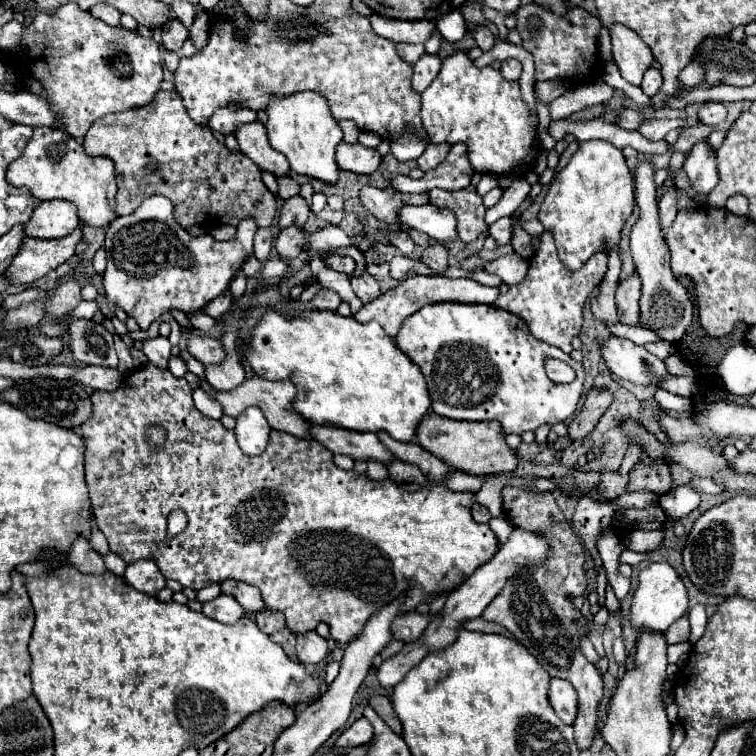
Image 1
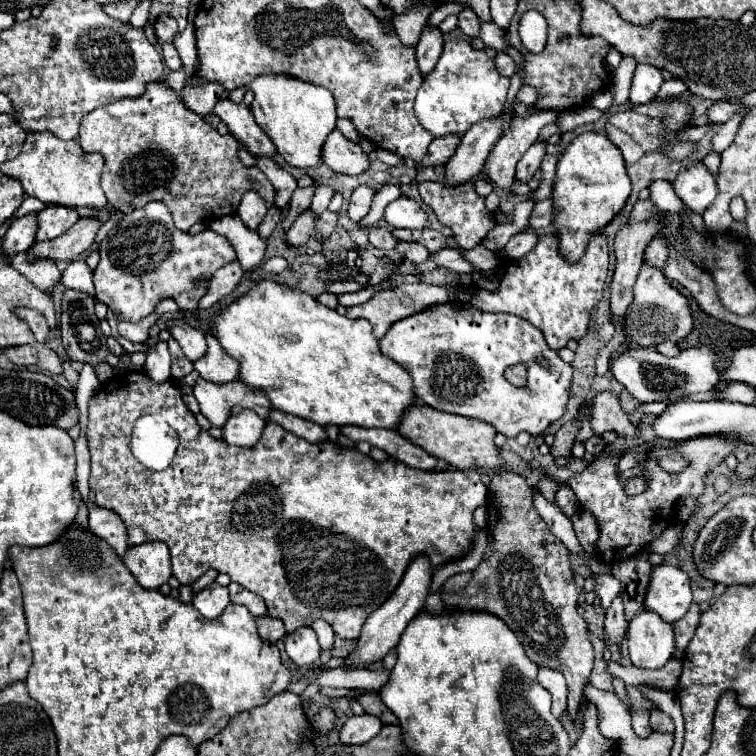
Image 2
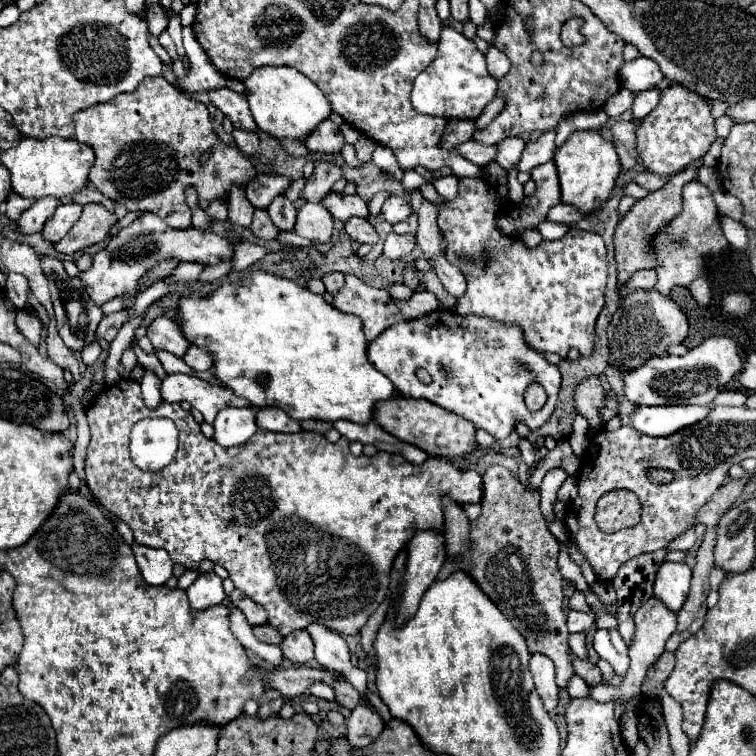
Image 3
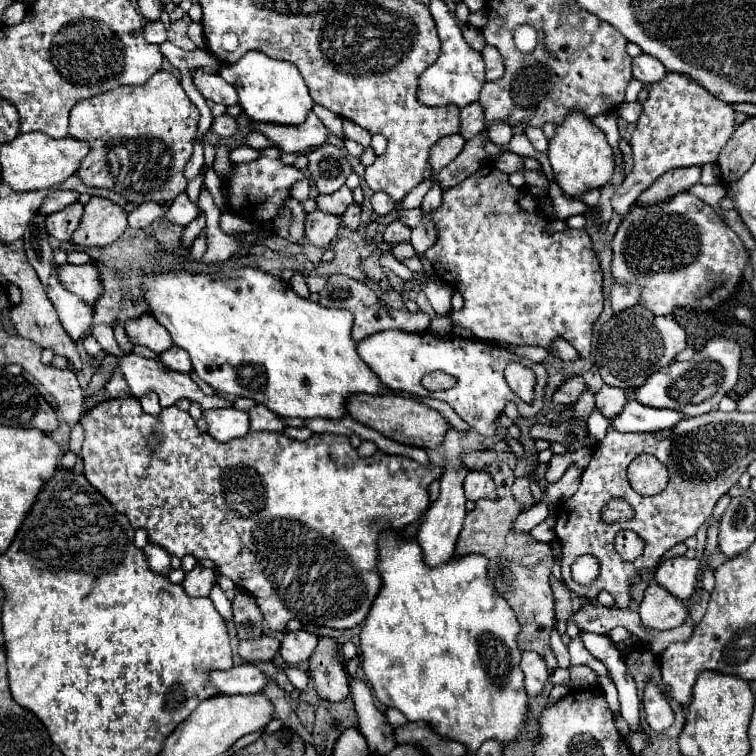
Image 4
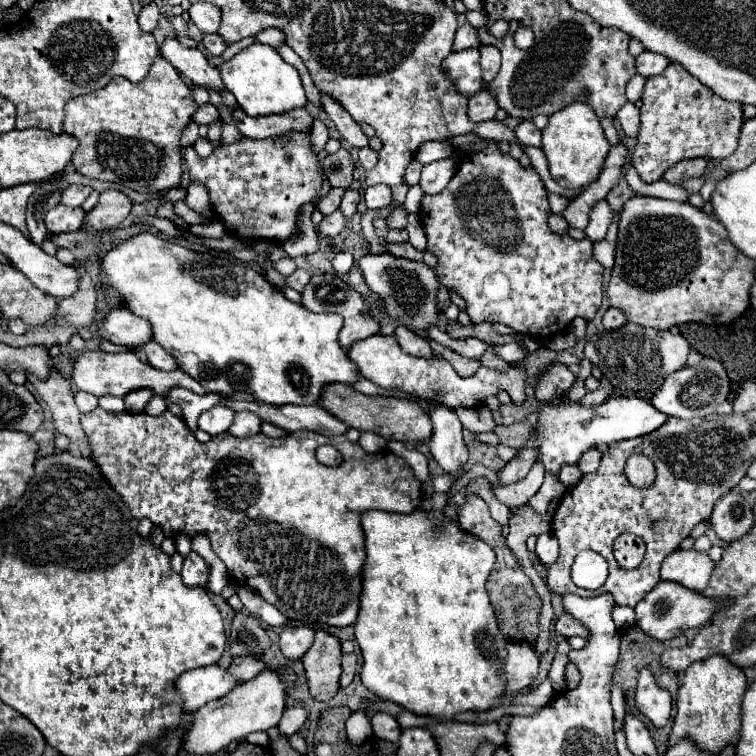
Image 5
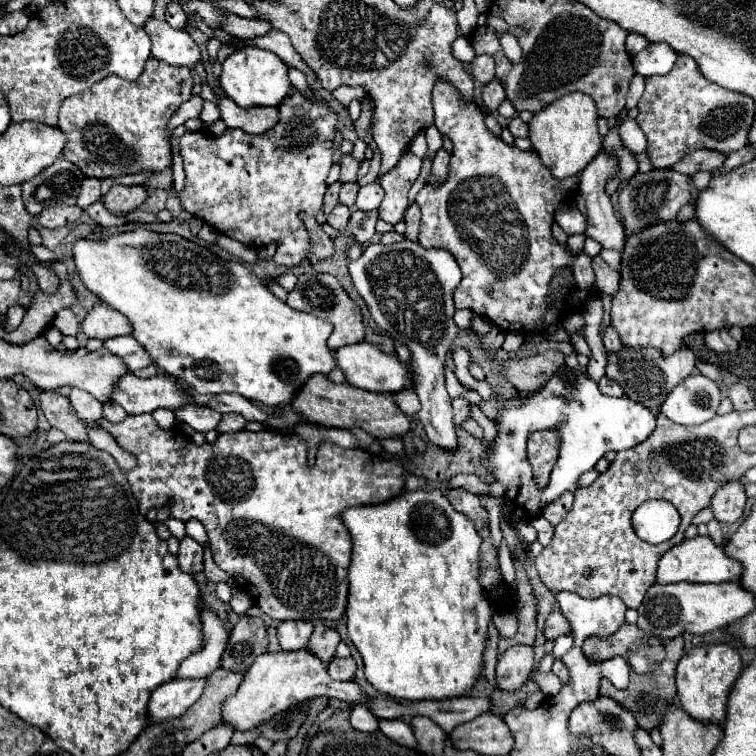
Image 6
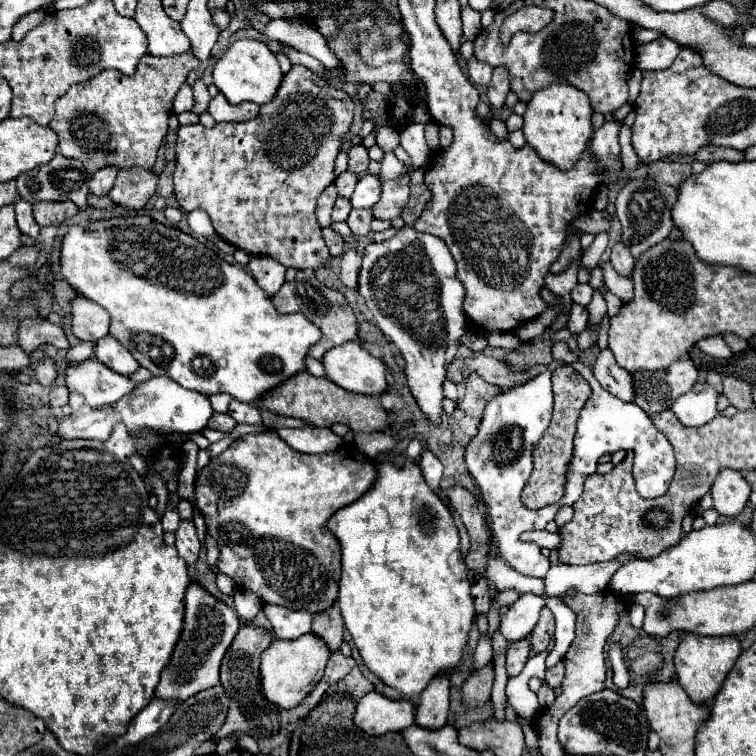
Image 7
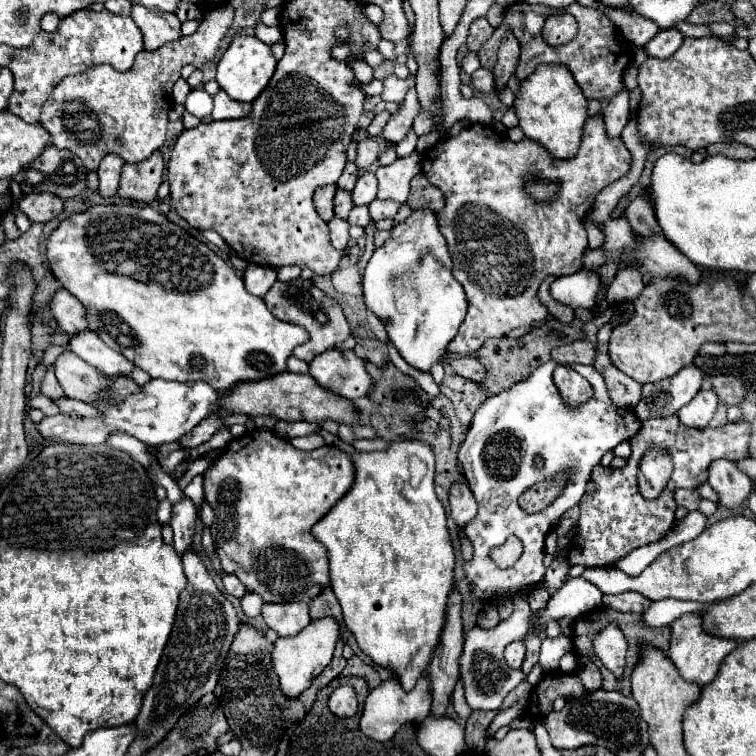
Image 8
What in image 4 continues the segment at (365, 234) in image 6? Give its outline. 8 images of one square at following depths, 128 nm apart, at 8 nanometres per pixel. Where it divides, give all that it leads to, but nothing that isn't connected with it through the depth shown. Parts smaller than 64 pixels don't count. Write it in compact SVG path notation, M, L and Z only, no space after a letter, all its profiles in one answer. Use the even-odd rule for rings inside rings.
M416 208L416 210L404 210L404 212L400 214L400 220L402 220L404 224L408 224L410 228L414 228L414 226L422 220L422 210L420 210L420 208Z

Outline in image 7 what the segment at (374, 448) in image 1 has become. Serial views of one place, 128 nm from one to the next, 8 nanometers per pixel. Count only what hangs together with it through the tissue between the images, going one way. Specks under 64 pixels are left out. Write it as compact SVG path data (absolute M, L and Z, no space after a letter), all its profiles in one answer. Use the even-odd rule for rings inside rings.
M214 412L206 428L220 430L220 432L230 432L234 426L236 426L236 422L234 422L234 418L230 414L218 414L218 412Z

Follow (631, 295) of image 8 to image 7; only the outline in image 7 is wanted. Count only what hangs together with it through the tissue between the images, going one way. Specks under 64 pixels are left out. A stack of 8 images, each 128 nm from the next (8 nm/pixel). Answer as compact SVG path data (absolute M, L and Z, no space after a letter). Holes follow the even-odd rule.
M614 244L612 248L612 256L610 256L610 264L616 268L616 272L620 276L626 276L630 278L632 276L632 270L634 270L634 258L632 254L628 254L628 250L624 248L624 244Z

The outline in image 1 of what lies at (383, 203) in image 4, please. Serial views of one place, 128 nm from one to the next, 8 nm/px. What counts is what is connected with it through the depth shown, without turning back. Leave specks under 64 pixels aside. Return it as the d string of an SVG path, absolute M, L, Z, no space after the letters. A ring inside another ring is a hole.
M432 204L424 206L402 206L398 210L398 224L410 226L428 234L434 240L456 240L456 218L448 209L436 208Z

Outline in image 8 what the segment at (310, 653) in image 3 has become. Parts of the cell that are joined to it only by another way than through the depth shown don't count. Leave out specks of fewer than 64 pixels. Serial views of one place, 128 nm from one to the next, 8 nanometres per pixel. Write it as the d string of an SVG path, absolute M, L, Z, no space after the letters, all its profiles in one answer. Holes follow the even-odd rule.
M306 602L264 604L262 606L262 618L280 636L294 636L304 626L310 624L310 614L308 614Z

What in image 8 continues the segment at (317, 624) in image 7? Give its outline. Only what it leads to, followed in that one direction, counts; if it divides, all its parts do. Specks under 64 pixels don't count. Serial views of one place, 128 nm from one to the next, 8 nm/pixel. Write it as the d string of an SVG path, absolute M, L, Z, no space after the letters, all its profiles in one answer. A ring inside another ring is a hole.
M326 586L320 596L316 596L312 602L310 602L310 618L312 620L320 620L324 616L334 616L340 624L342 624L342 610L340 610L340 604L332 592L330 586Z

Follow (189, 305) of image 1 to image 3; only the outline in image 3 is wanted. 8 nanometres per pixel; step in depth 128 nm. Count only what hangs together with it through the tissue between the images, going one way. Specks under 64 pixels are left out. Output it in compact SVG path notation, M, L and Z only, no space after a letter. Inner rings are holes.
M258 174L248 186L246 186L246 198L252 202L254 208L268 208L268 204L276 198L276 196L282 196L290 186L292 186L292 178L290 176L264 176L264 174ZM146 212L134 224L130 224L128 228L122 228L116 236L112 236L106 250L94 256L92 268L86 272L80 272L78 278L82 280L90 300L102 306L114 296L122 296L122 294L134 296L138 288L138 278L142 278L142 274L148 272L160 260L176 258L184 262L202 262L212 266L212 264L218 264L220 260L226 260L232 254L232 250L234 250L233 245L228 240L213 232L198 230L198 228L176 230L166 226L158 216L152 216L150 212Z

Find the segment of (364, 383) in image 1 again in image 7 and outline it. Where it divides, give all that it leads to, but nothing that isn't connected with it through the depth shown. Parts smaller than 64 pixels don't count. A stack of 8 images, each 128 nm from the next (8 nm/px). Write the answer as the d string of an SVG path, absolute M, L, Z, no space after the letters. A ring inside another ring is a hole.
M142 214L142 216L120 216L120 218L108 218L108 220L94 220L88 224L76 224L72 226L66 236L62 238L62 248L60 248L60 270L64 280L84 298L96 302L98 306L102 306L108 314L110 314L110 336L116 338L120 344L124 344L128 348L128 352L138 360L140 366L144 366L146 370L150 370L152 374L160 376L170 376L172 380L176 380L182 388L190 388L196 392L204 392L204 394L218 394L218 392L226 392L232 398L240 400L240 402L256 402L262 394L266 394L270 388L282 384L284 380L288 380L290 376L294 376L296 372L304 370L304 358L308 352L308 346L316 344L320 340L320 328L316 328L316 324L308 322L304 316L300 314L278 314L270 302L270 296L266 296L258 284L254 282L254 278L240 266L228 264L226 260L222 260L216 252L212 252L210 248L206 248L202 242L198 242L196 238L184 234L178 228L166 226L156 222L150 214Z

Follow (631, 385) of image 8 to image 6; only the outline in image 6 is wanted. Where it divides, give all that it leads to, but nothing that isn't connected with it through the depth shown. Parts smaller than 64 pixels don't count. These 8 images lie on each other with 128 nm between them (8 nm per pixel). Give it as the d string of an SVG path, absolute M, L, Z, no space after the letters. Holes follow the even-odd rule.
M608 326L608 330L604 332L602 340L604 340L604 346L606 346L606 350L608 350L608 352L614 352L614 354L616 354L616 352L620 352L622 344L620 344L620 340L618 340L616 332L612 332L612 326ZM602 376L602 378L600 378L598 388L600 388L600 392L602 392L602 394L606 394L606 396L624 396L622 386L620 386L616 380L608 378L608 376Z

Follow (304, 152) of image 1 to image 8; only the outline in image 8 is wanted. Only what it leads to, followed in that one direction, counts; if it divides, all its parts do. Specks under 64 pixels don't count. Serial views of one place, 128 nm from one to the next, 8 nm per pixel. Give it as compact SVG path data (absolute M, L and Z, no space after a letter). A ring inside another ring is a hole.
M236 36L224 56L218 62L218 74L216 80L220 88L232 98L240 102L252 102L270 82L276 68L276 60L270 52L270 46L254 36Z

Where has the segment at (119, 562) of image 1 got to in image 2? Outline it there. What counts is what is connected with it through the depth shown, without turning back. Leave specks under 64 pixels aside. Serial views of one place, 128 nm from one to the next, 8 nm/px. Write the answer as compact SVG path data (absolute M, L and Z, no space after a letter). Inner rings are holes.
M96 504L88 506L88 524L90 530L100 536L102 540L106 540L118 556L122 556L128 550L128 532L124 522L120 522L120 518L116 516L116 512L110 510L100 510Z

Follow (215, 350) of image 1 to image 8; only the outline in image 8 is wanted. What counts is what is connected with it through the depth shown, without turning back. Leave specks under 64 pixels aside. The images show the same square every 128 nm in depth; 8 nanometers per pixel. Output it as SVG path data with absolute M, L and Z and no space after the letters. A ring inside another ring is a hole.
M58 290L52 296L50 314L58 322L58 326L70 336L76 332L88 330L86 320L84 320L84 306L68 290Z

